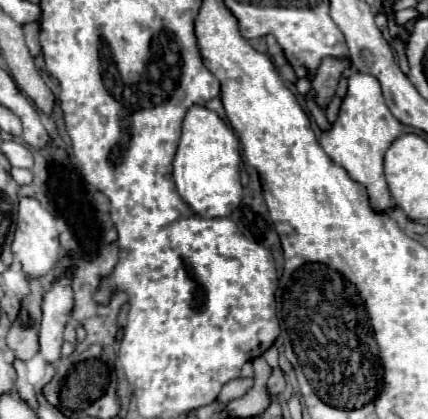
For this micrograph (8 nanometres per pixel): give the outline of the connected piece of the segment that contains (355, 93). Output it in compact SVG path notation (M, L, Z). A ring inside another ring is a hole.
M351 73L349 85L347 85L347 95L343 97L343 103L339 107L339 115L337 115L335 123L331 123L331 127L321 133L321 139L319 139L323 151L337 165L345 167L345 171L349 173L349 177L353 181L357 181L357 183L361 183L361 187L365 187L365 193L369 197L373 211L377 211L381 215L393 207L393 201L391 201L391 195L387 189L387 181L383 175L383 155L389 149L389 145L393 143L393 139L397 139L401 135L401 129L403 129L403 125L393 117L393 113L385 105L385 99L383 99L377 79L373 79L373 75L365 75L365 73Z

